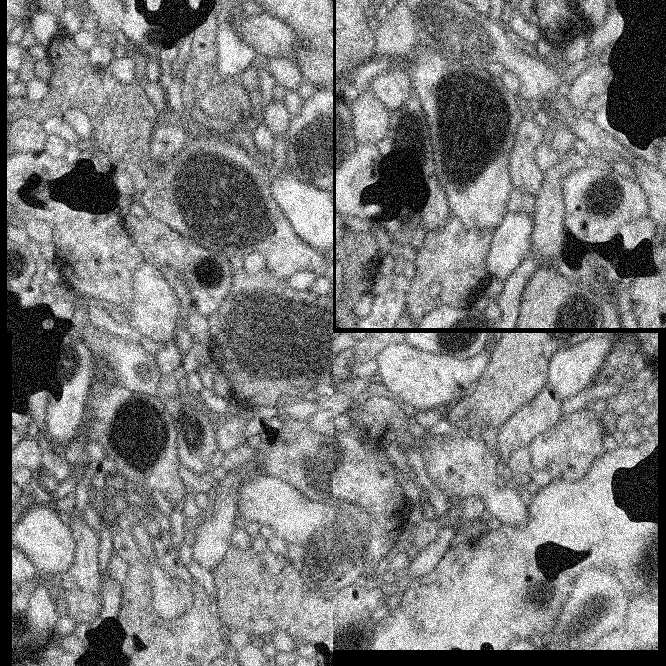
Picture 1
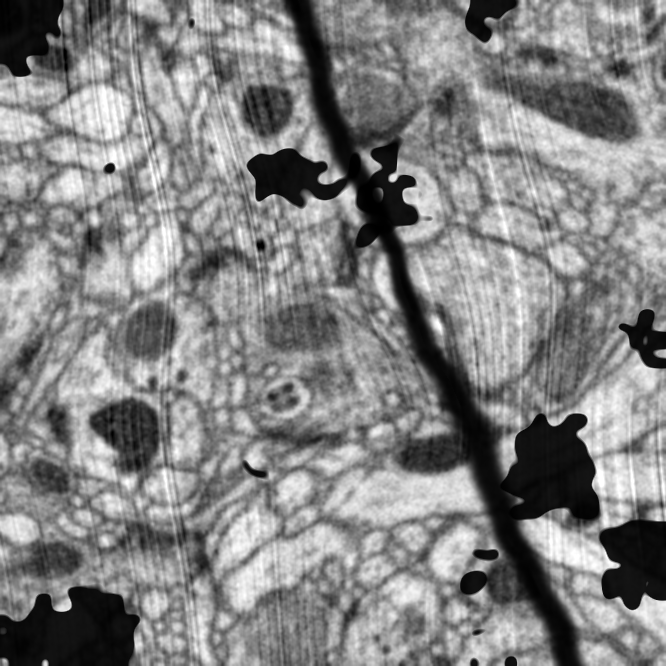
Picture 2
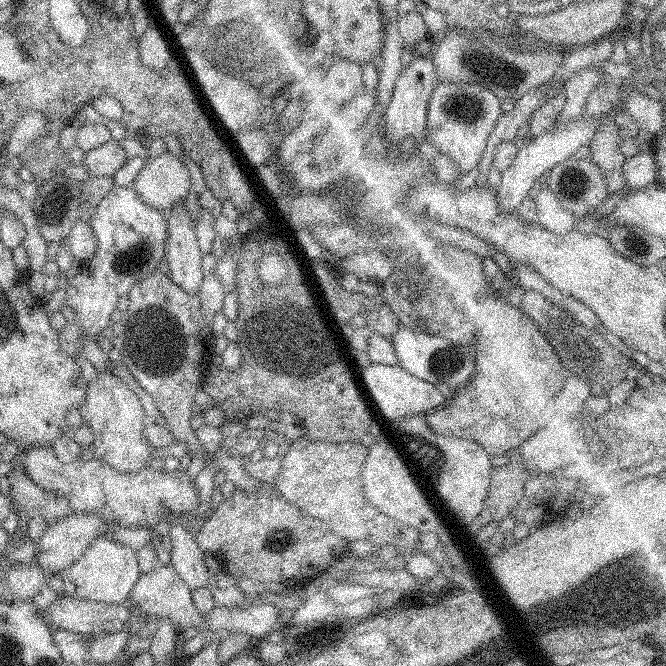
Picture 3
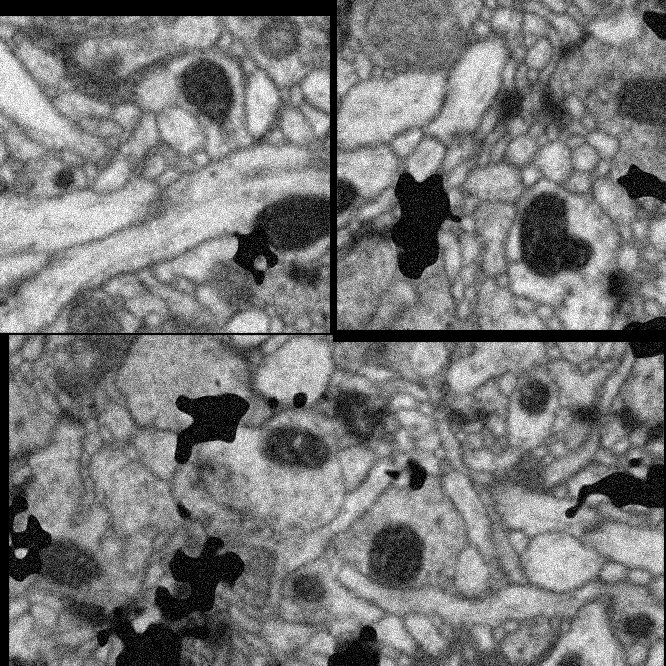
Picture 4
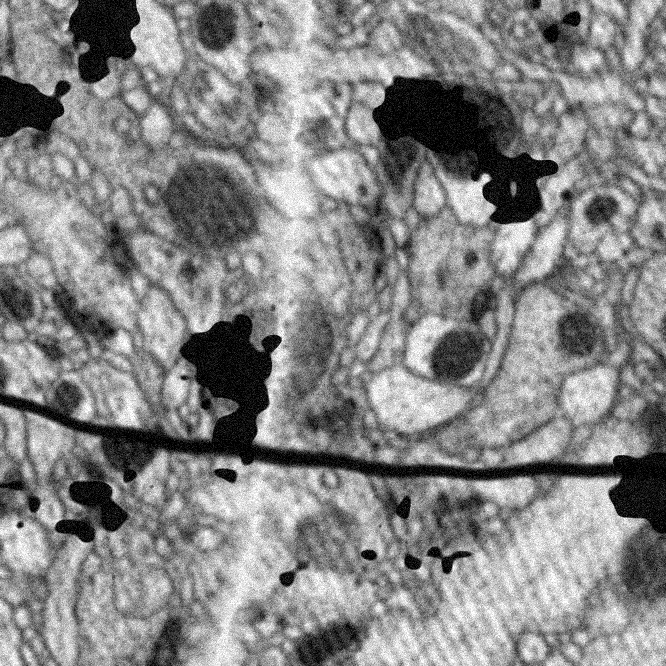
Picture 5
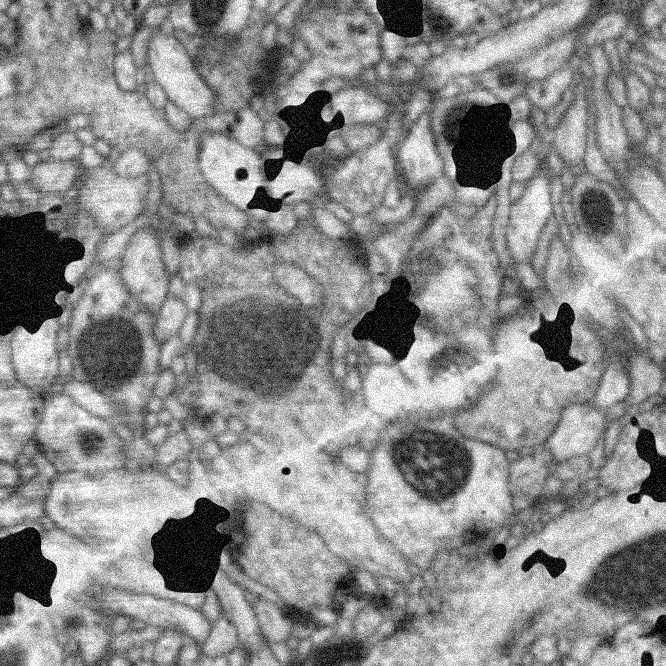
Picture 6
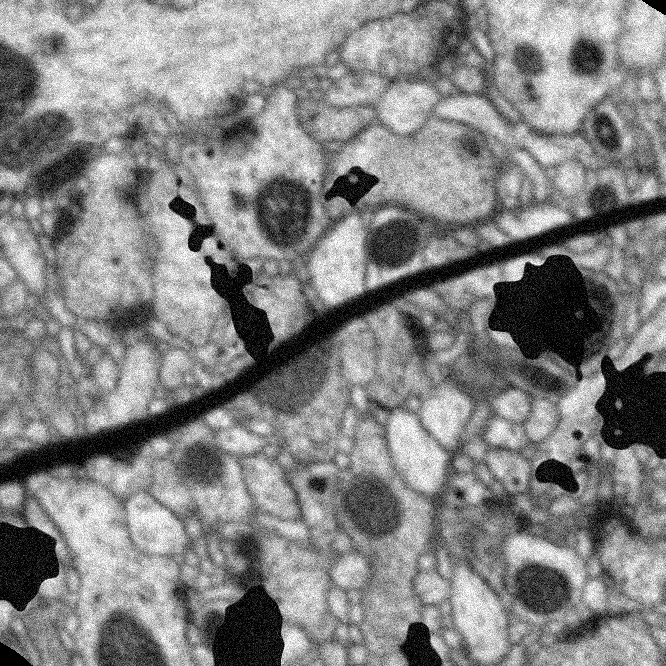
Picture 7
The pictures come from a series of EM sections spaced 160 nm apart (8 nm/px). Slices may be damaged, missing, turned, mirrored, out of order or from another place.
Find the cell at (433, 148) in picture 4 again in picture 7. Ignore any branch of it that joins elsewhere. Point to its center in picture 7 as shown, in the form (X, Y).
(447, 409)

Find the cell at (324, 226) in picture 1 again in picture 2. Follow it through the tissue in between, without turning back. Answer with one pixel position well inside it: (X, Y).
(256, 524)

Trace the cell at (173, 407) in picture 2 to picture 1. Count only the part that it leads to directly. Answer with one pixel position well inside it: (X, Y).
(153, 315)

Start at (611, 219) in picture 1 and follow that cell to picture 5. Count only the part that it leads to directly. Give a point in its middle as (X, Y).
(601, 209)

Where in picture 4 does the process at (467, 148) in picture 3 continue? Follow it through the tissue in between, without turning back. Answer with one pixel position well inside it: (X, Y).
(180, 129)

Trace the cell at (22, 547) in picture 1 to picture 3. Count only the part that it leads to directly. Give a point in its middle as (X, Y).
(104, 572)

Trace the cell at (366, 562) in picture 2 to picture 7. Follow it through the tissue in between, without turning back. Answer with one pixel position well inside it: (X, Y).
(543, 418)

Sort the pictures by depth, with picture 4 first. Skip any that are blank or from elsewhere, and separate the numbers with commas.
4, 2, 3, 6, 7, 5, 1

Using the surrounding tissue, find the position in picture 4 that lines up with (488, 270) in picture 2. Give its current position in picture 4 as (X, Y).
(170, 398)

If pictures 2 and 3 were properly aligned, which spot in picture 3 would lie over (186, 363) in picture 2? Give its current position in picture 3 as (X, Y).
(187, 311)

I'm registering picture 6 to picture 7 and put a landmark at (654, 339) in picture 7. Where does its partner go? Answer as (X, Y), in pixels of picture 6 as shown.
(492, 56)

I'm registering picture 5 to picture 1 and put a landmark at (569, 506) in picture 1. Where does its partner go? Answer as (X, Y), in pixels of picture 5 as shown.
(597, 489)

